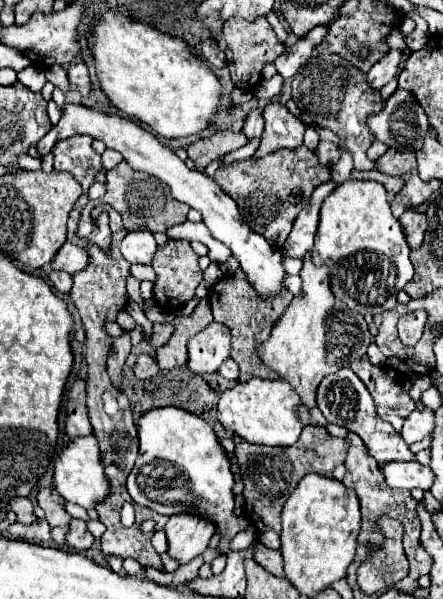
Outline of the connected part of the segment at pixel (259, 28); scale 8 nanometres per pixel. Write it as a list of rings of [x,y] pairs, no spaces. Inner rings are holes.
[[[232,17],[224,23],[222,27],[222,49],[226,53],[226,59],[228,59],[228,69],[230,69],[230,77],[234,81],[236,87],[244,89],[244,91],[252,91],[258,81],[262,79],[262,69],[272,63],[276,57],[280,57],[284,53],[284,43],[278,41],[272,25],[260,17],[260,19],[254,19],[254,21],[244,21],[240,17]]]

